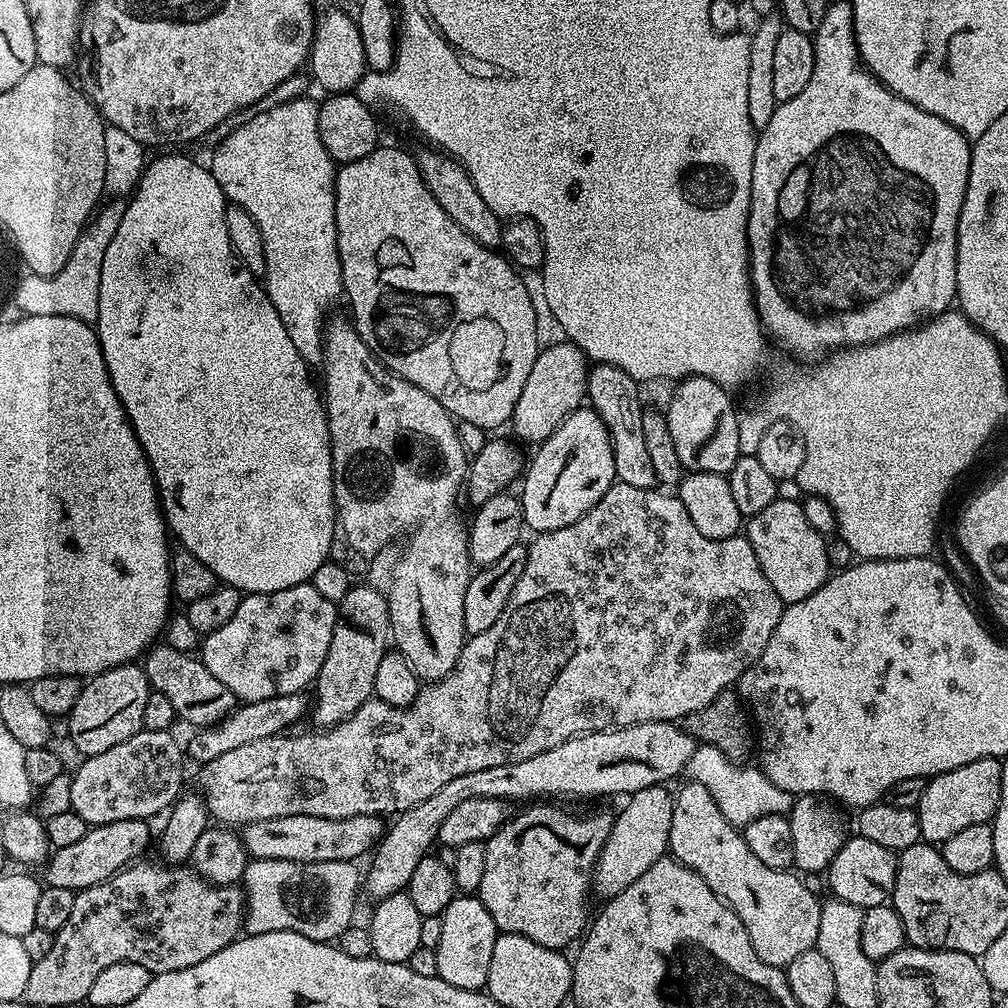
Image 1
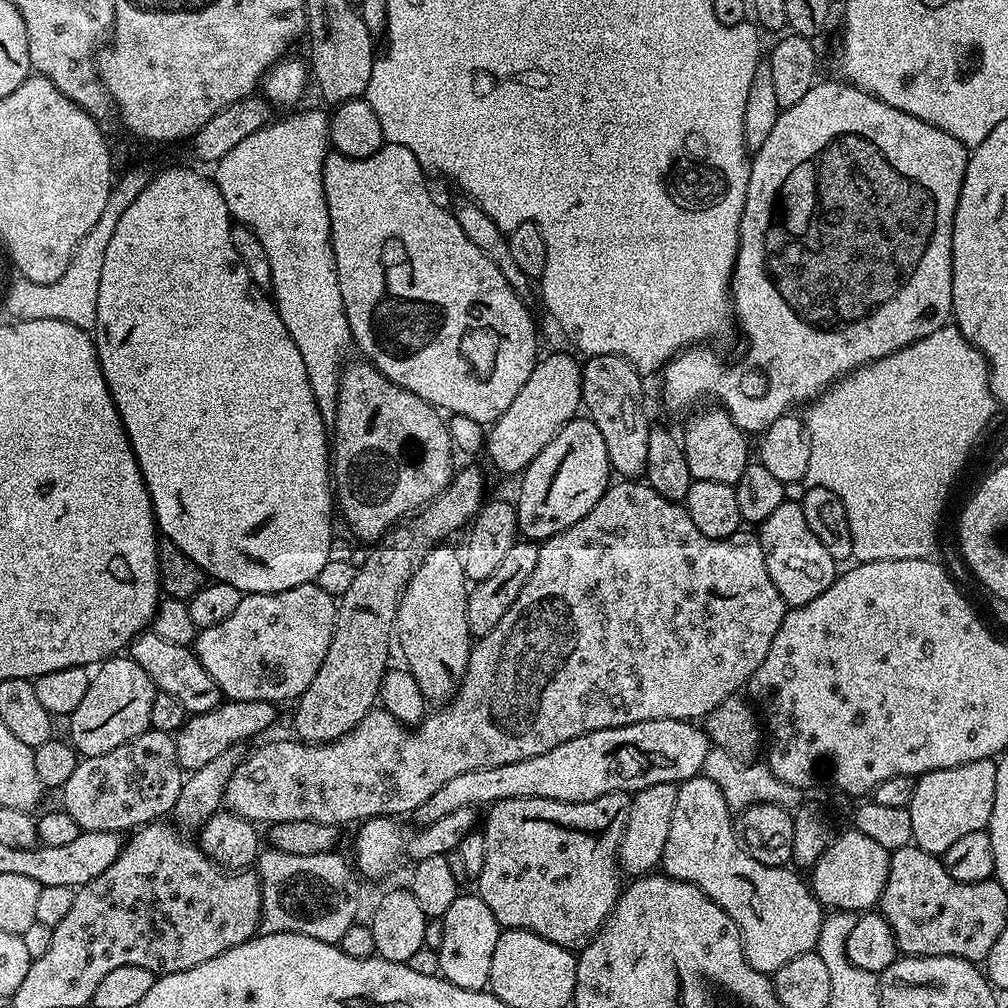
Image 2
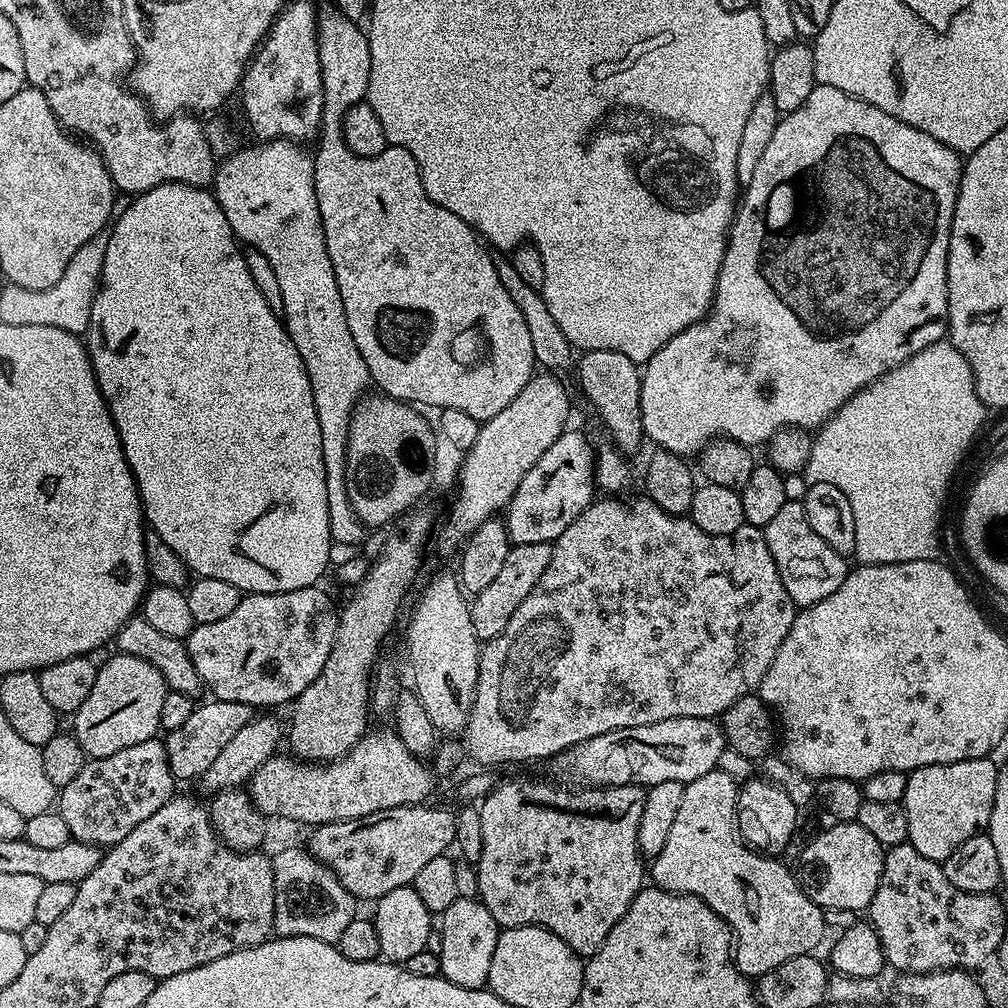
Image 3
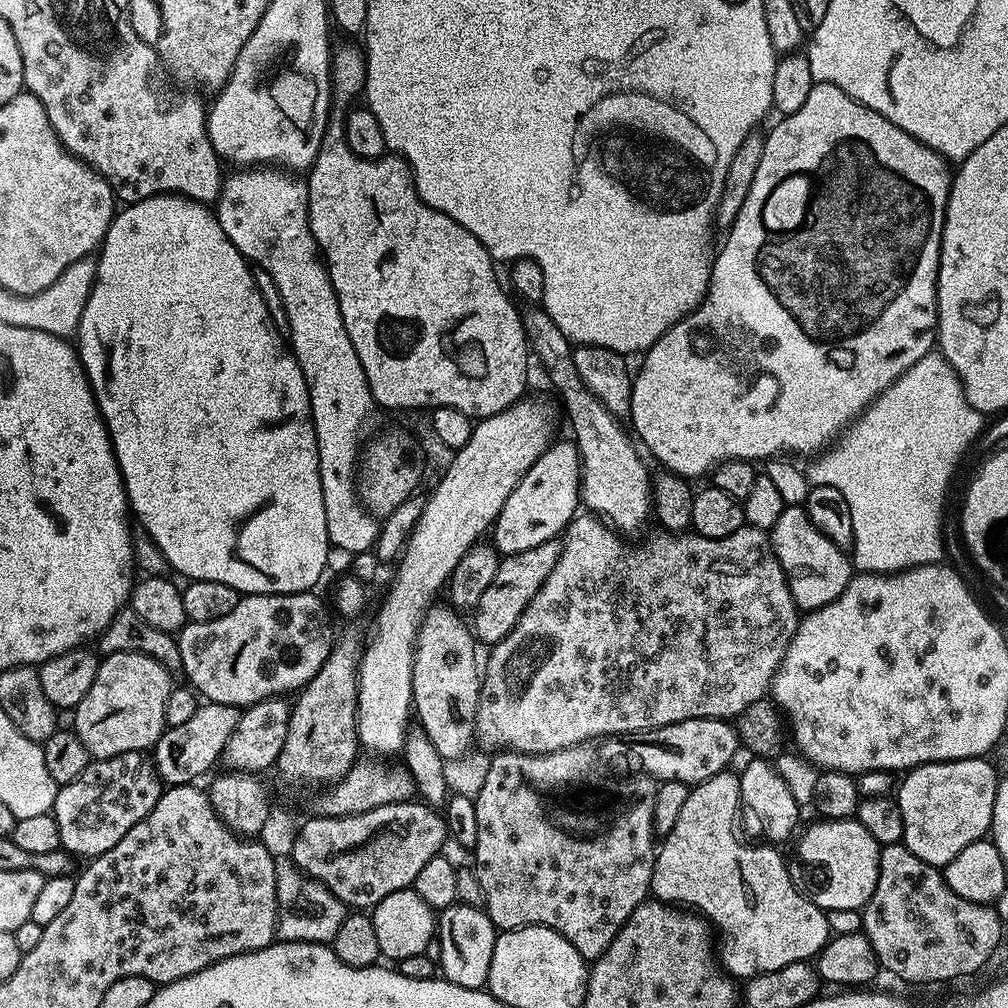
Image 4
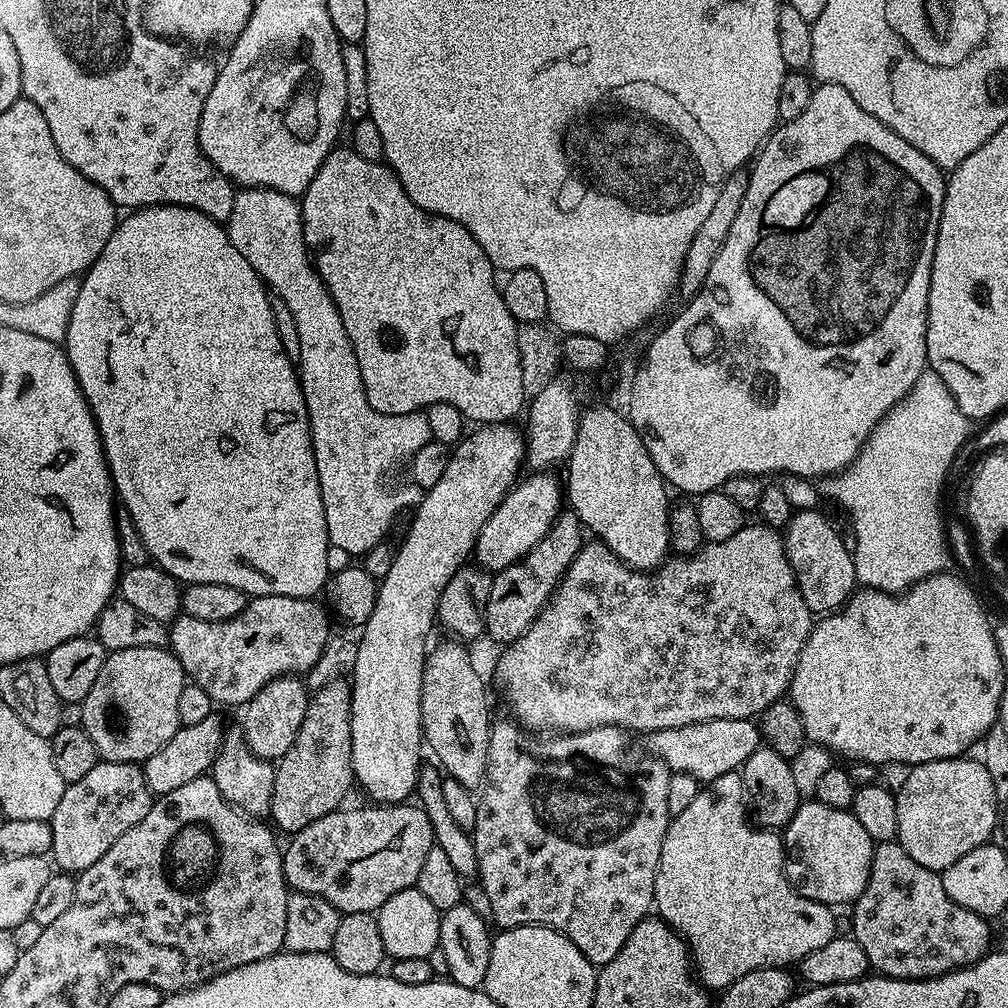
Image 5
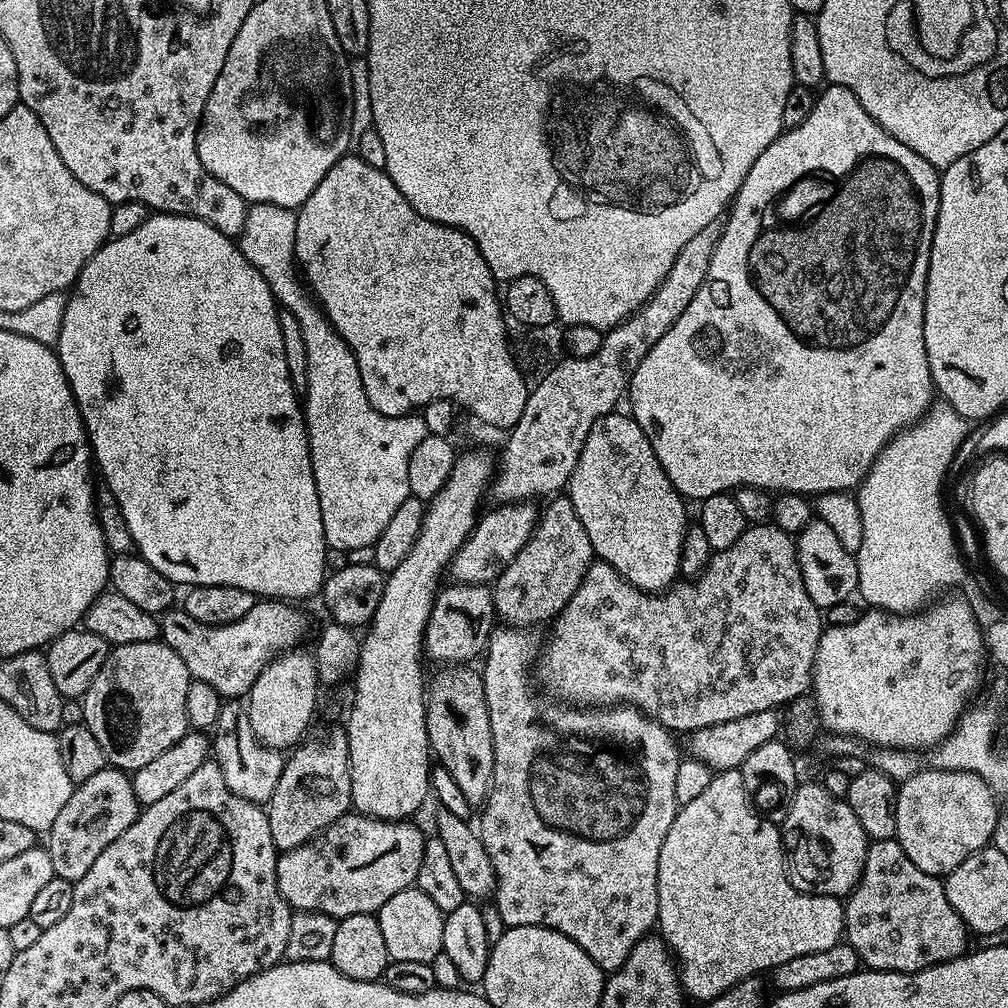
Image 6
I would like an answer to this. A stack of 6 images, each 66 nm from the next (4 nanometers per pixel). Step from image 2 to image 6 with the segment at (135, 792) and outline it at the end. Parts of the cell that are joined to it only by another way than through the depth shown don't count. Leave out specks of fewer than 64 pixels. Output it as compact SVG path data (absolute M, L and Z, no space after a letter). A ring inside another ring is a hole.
M106 766L93 777L83 780L75 785L70 799L66 805L62 806L61 813L54 820L54 826L48 831L49 842L46 842L48 853L51 856L51 862L54 865L56 876L63 880L68 880L73 884L85 876L87 870L90 870L98 855L102 850L114 842L115 838L125 832L133 824L140 813L140 805L134 798L134 790L131 777L121 769Z

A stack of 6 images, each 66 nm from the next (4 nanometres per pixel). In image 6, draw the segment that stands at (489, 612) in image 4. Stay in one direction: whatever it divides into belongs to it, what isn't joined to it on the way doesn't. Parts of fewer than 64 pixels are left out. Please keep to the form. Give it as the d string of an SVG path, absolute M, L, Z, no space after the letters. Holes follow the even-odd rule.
M556 494L547 502L549 504L539 513L532 536L494 581L492 604L496 607L496 616L504 619L501 621L508 626L528 628L536 626L532 624L540 624L548 619L551 621L559 616L574 596L574 590L578 590L586 570L594 563L594 553L590 546L590 537L586 534L586 526L582 526L568 495Z

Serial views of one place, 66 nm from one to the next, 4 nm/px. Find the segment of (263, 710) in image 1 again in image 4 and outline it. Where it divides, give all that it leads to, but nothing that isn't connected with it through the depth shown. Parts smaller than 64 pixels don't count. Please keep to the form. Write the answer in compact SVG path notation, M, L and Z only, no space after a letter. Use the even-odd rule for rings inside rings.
M204 702L182 726L165 727L154 749L156 775L168 786L191 784L199 781L199 776L207 777L213 771L211 768L215 766L216 760L218 764L223 757L224 747L238 726L240 714L241 709L235 708L233 704Z

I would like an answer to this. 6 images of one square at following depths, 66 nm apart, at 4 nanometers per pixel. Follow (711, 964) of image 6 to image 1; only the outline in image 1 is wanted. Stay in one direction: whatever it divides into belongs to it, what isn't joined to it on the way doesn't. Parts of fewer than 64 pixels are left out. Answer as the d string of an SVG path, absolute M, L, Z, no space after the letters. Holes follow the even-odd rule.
M684 782L680 789L675 789L672 797L672 813L670 814L670 838L668 852L671 859L685 864L694 870L718 894L728 907L738 914L742 926L746 926L746 934L750 934L750 946L754 946L754 954L762 958L762 962L773 964L776 968L784 968L798 954L816 946L819 932L819 914L821 901L799 880L795 871L766 866L746 846L741 829L735 828L726 818L722 818L722 810L710 792L701 784Z

